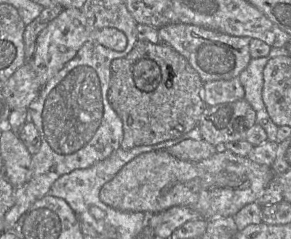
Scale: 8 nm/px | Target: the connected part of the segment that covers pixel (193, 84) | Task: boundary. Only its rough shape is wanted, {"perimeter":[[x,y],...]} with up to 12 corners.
{"perimeter":[[170,45],[111,63],[120,148],[177,139],[208,107]]}

